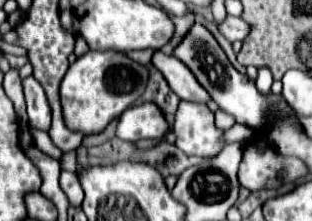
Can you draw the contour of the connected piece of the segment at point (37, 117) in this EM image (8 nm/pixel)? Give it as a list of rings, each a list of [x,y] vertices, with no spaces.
[[[29,75],[23,79],[23,91],[25,91],[25,101],[27,101],[29,123],[37,129],[47,131],[51,125],[51,109],[45,97],[45,89],[41,89],[41,83],[33,75]]]

